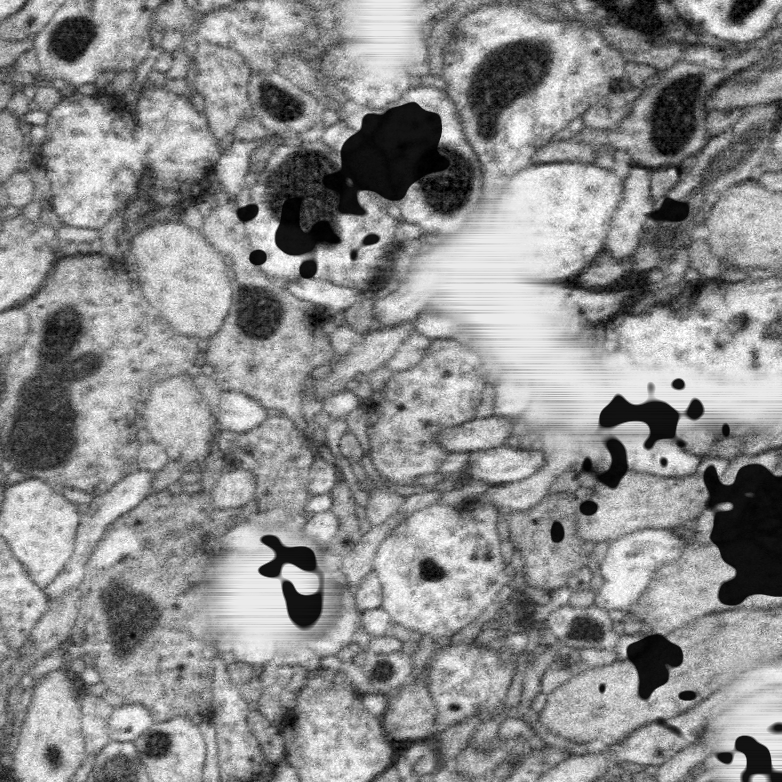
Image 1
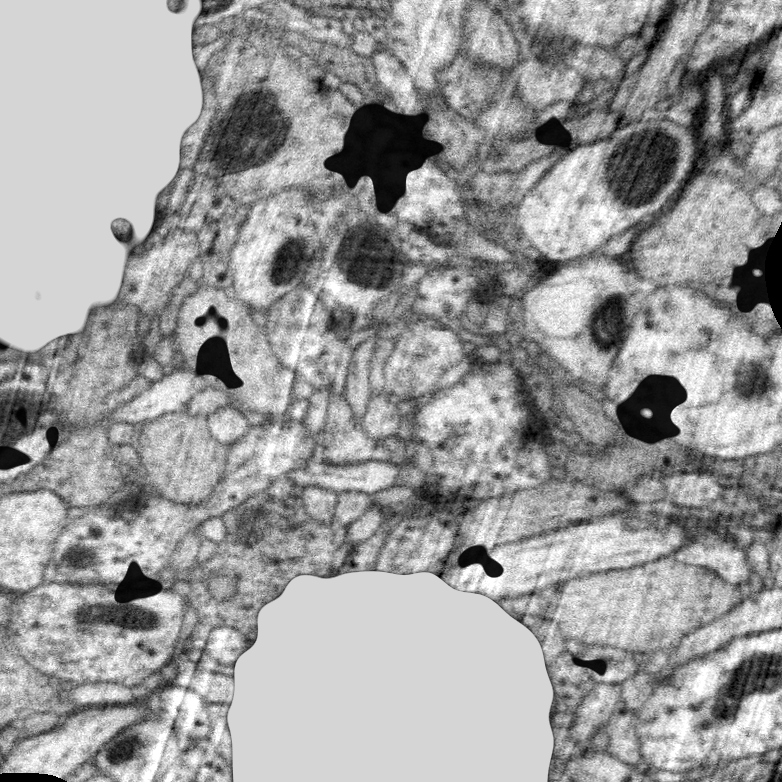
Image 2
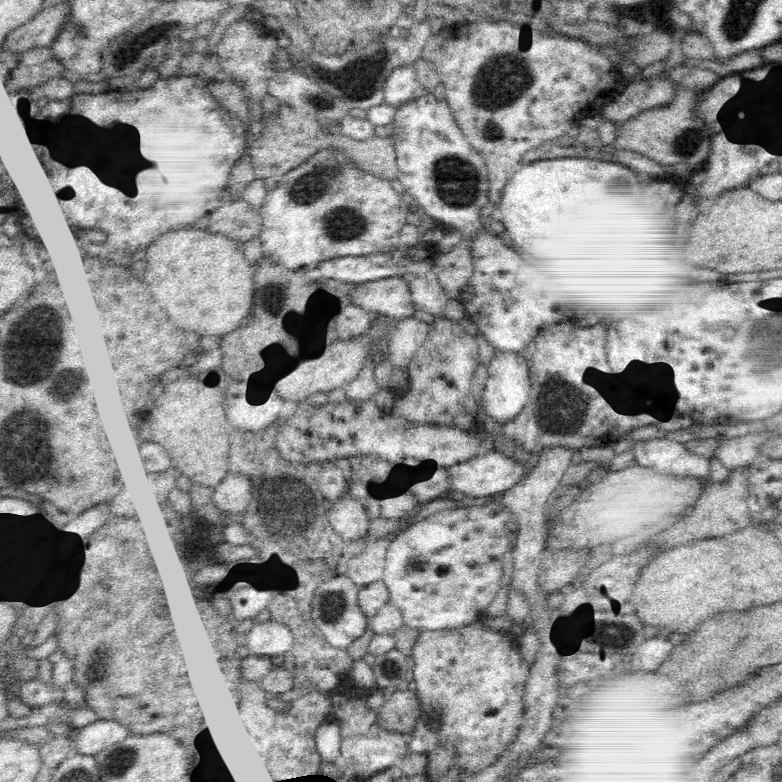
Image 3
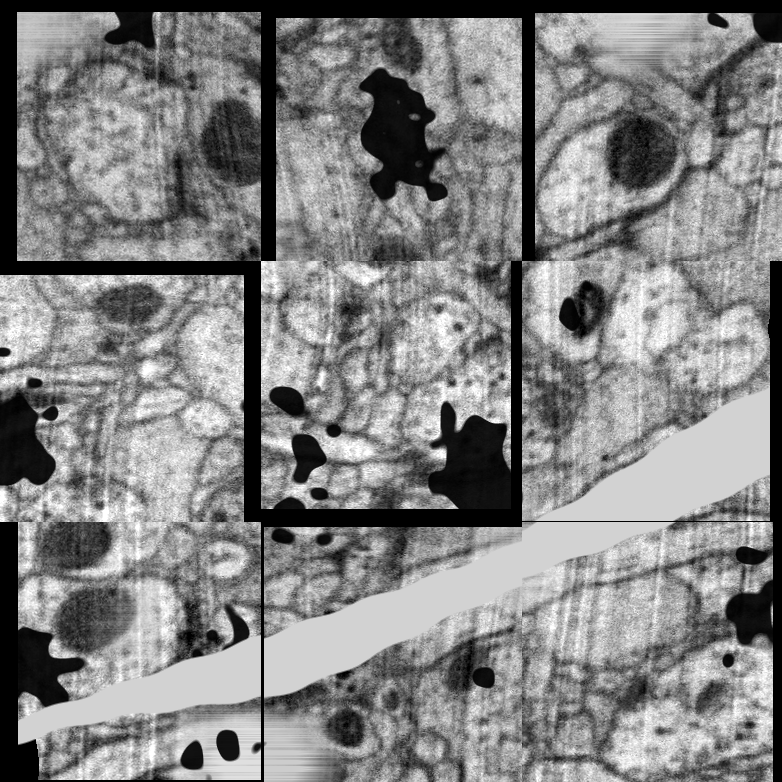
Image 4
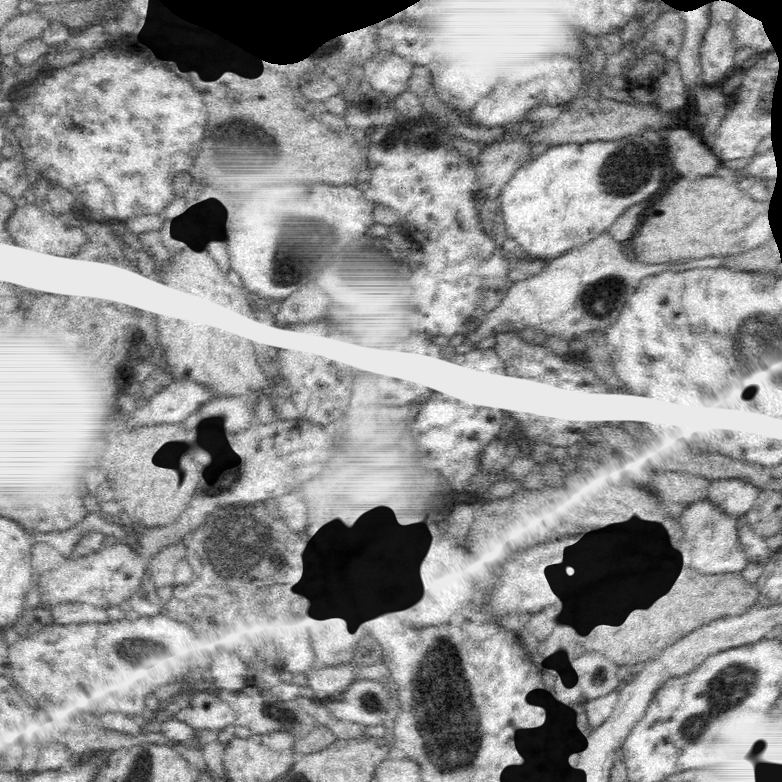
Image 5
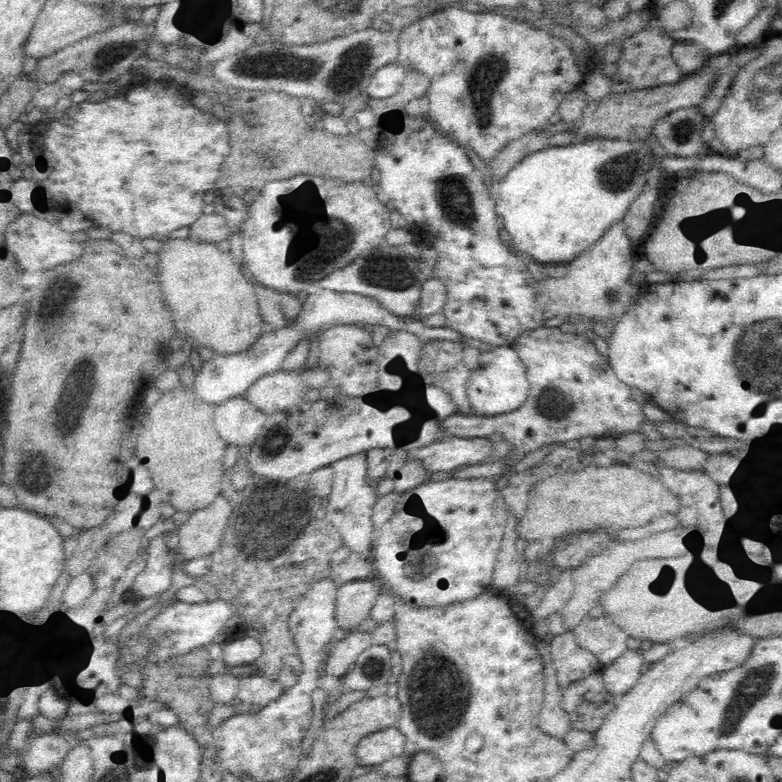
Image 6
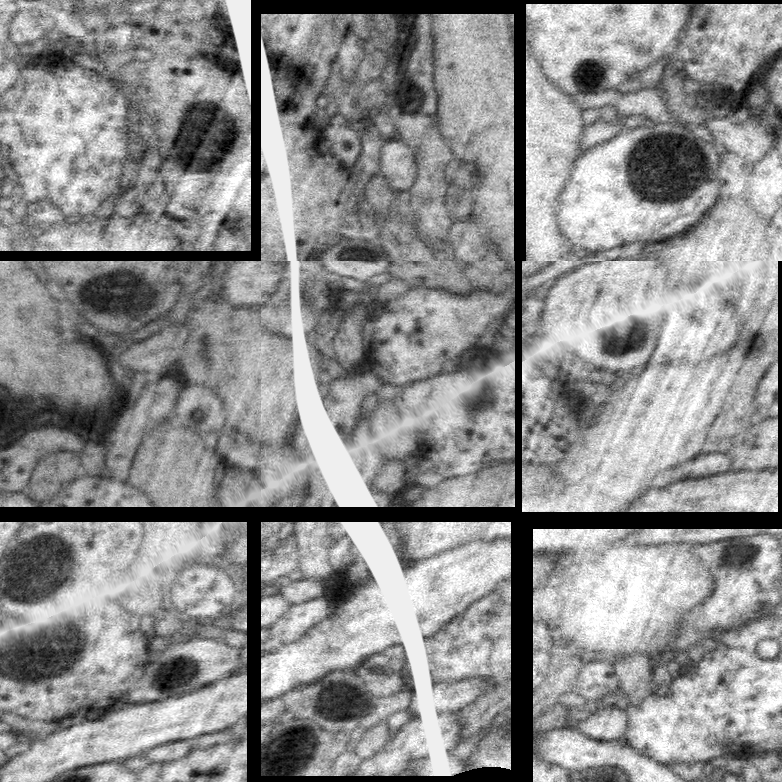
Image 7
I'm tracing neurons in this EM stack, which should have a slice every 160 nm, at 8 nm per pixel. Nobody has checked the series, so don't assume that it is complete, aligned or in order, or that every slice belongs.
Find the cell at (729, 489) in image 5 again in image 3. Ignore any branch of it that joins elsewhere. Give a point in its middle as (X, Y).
(735, 453)

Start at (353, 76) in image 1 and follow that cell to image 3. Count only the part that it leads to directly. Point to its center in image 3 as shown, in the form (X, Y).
(399, 88)

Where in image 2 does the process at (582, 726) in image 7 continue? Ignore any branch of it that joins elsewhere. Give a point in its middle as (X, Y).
(590, 716)

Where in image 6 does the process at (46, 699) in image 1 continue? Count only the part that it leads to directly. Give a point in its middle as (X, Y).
(45, 753)

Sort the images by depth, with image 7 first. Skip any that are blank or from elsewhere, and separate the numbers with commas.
7, 4, 2, 5, 6, 3, 1

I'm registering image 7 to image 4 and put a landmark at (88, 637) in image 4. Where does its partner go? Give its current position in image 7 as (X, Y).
(40, 659)

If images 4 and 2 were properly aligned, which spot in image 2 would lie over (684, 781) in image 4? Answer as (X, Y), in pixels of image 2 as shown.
(713, 768)

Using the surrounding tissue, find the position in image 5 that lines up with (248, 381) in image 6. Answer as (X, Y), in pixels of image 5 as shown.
(223, 401)

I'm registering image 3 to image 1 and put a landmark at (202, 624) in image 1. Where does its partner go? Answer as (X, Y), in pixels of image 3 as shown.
(219, 619)

